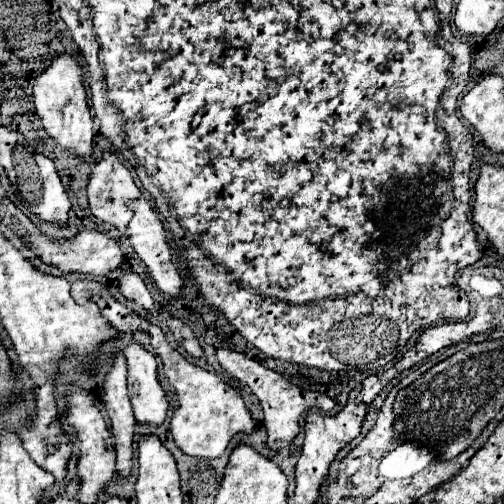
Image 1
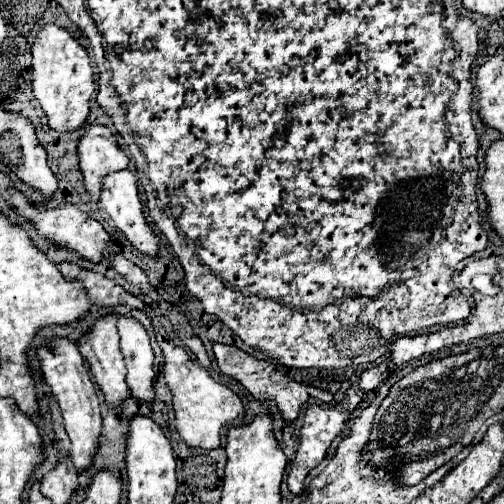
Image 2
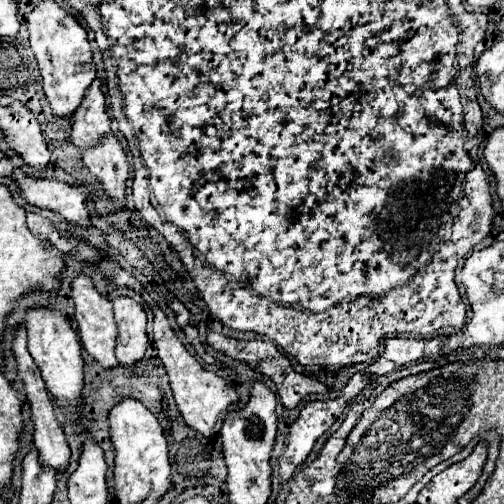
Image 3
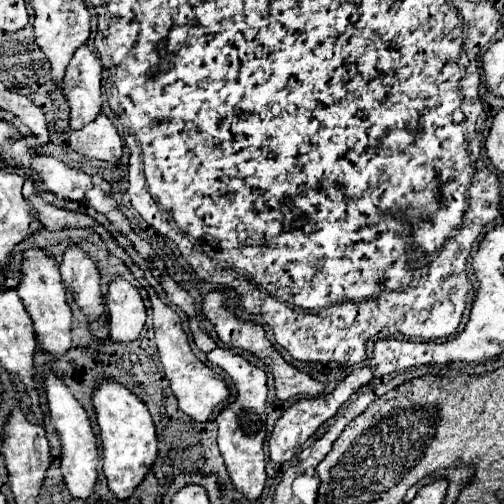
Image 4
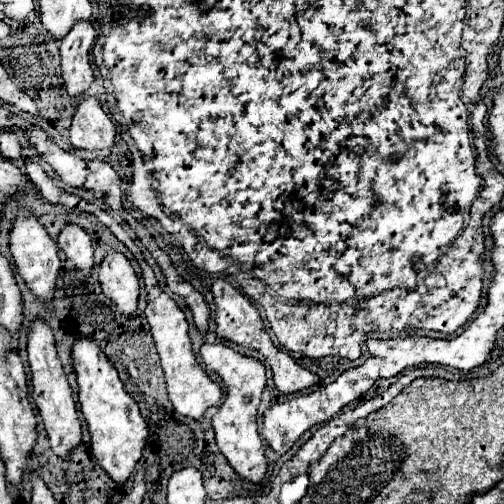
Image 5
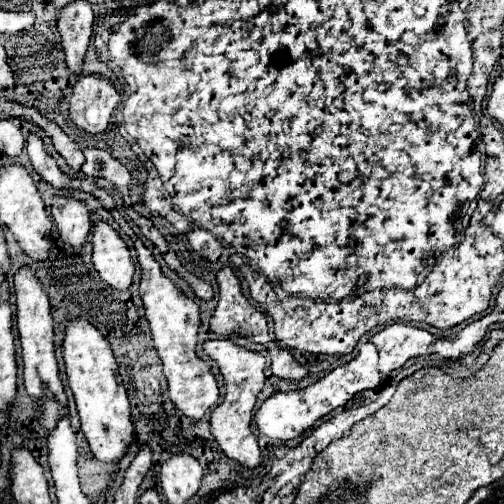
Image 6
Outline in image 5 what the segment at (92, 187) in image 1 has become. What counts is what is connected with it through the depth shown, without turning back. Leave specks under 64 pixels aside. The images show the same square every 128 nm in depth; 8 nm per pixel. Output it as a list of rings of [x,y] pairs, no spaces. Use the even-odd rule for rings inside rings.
[[[80,20],[70,28],[64,40],[60,40],[62,42],[60,44],[62,78],[72,98],[78,94],[84,94],[94,80],[94,74],[90,68],[90,56],[88,56],[94,44],[94,38],[96,38],[96,30],[92,22]]]

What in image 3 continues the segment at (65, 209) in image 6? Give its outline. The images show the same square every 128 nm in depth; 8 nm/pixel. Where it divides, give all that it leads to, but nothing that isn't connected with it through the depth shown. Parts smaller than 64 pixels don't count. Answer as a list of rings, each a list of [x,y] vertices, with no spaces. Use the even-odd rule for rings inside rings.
[[[78,274],[72,280],[72,300],[76,306],[76,322],[78,322],[78,332],[80,332],[80,340],[84,344],[84,348],[88,350],[88,354],[98,360],[104,368],[114,368],[118,362],[114,358],[114,342],[116,342],[116,324],[114,324],[114,312],[112,312],[112,302],[102,296],[92,278],[86,274]]]

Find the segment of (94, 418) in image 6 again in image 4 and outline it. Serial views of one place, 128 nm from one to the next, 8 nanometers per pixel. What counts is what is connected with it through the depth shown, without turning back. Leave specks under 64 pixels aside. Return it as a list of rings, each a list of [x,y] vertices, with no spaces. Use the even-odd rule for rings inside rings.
[[[114,378],[96,380],[96,388],[92,394],[92,406],[96,412],[96,422],[100,428],[102,440],[102,470],[108,480],[108,488],[120,498],[126,500],[134,488],[142,482],[148,468],[158,456],[156,446],[156,428],[148,408],[138,400],[128,388],[124,388]]]

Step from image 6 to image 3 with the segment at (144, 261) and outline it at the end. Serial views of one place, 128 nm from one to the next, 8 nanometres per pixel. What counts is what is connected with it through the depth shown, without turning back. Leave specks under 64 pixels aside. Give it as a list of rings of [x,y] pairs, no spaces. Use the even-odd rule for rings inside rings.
[[[158,306],[154,308],[154,344],[156,344],[160,360],[164,362],[166,374],[170,378],[170,388],[174,392],[174,400],[178,404],[178,410],[180,410],[184,422],[190,428],[198,430],[202,436],[212,436],[212,428],[218,418],[218,412],[226,410],[232,402],[238,400],[236,390],[224,378],[220,378],[218,374],[200,366],[200,362],[180,342],[180,338],[176,336],[176,332],[170,326],[168,316]]]

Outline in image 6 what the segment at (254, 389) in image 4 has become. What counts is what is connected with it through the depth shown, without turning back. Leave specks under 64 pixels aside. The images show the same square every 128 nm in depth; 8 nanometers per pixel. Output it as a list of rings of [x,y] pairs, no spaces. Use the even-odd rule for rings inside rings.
[[[218,338],[218,340],[206,340],[204,342],[204,352],[218,362],[218,368],[224,376],[224,386],[226,386],[226,394],[224,394],[224,402],[212,412],[210,416],[210,424],[212,424],[212,434],[218,440],[220,448],[224,450],[224,454],[232,460],[238,460],[240,464],[254,468],[260,464],[260,448],[258,448],[258,440],[252,434],[250,428],[250,420],[252,420],[252,408],[256,404],[256,396],[264,386],[264,356],[260,352],[252,352],[246,350],[244,346],[234,344],[228,338]]]

